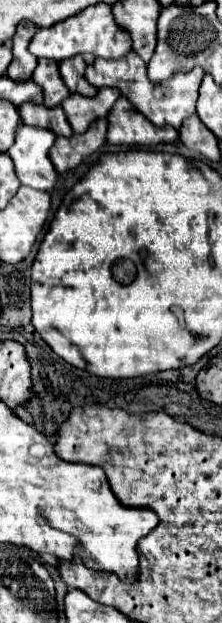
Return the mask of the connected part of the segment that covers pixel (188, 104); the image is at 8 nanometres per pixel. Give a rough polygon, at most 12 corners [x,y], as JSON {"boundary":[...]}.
{"boundary":[[134,52],[94,60],[86,80],[118,88],[154,126],[196,114],[202,68],[154,84]]}

